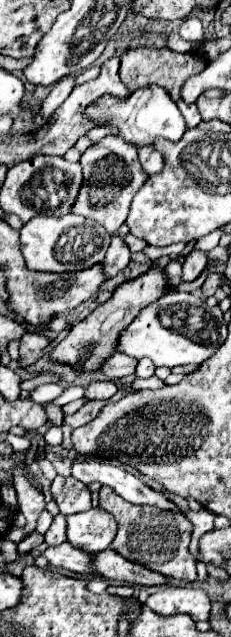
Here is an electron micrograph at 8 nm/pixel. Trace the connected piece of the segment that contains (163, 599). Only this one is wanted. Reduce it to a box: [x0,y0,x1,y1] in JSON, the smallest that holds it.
[146,587,210,621]

